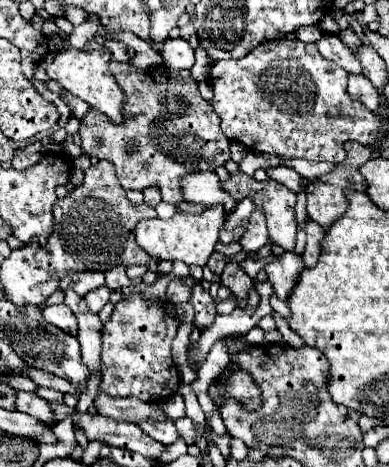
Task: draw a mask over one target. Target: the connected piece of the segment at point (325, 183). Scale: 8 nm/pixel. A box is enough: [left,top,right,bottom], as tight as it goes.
[306,141,370,229]

